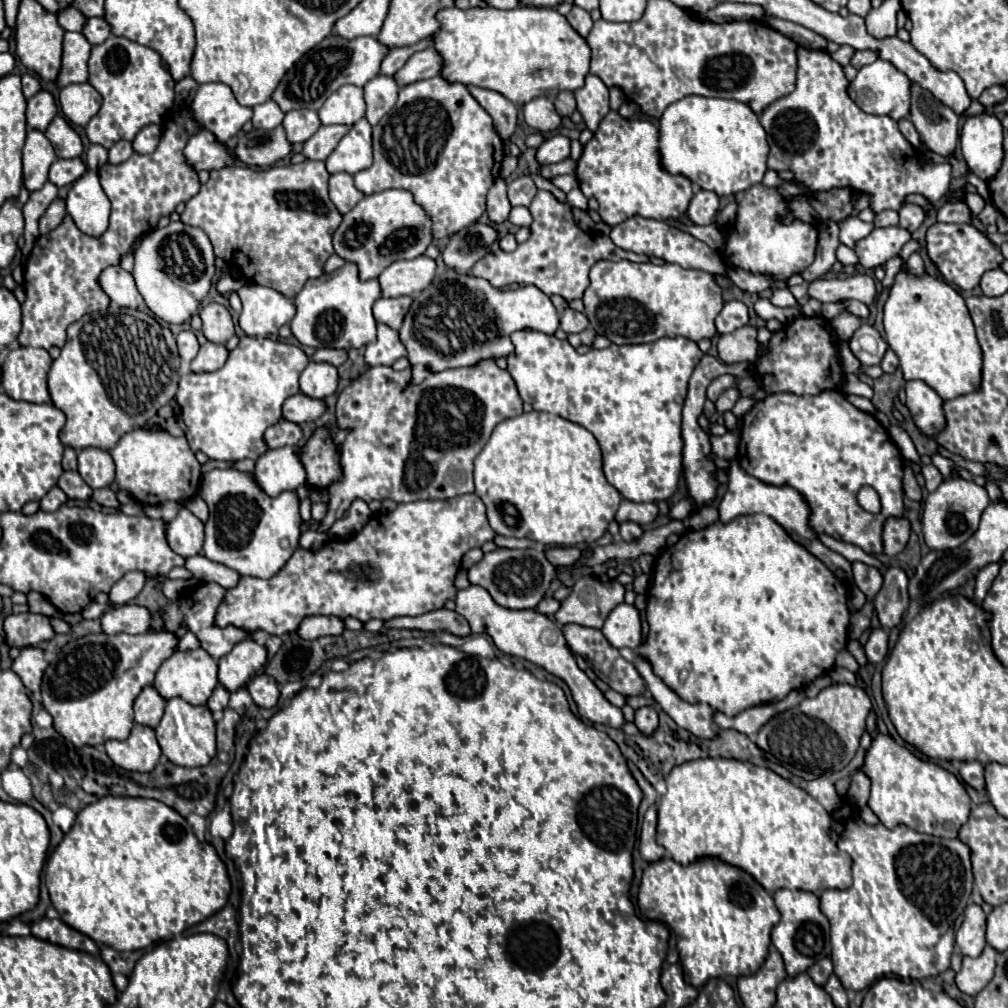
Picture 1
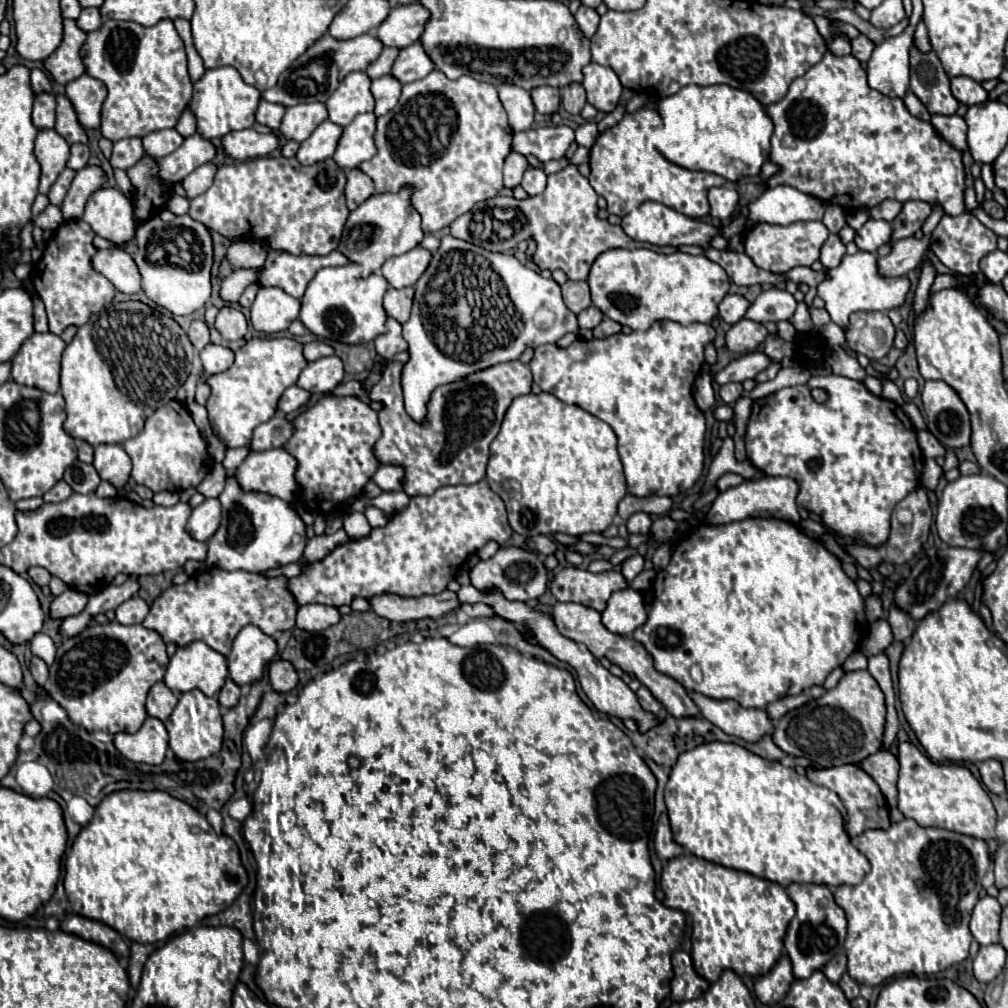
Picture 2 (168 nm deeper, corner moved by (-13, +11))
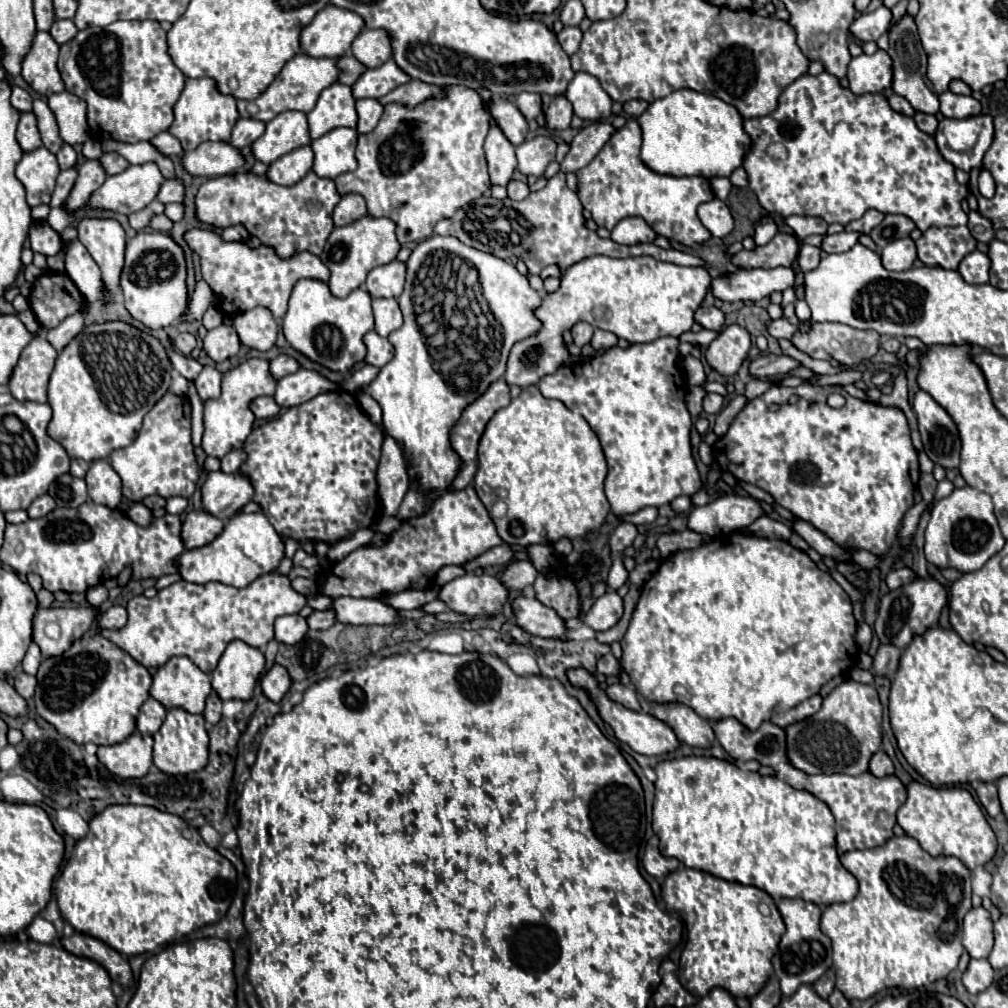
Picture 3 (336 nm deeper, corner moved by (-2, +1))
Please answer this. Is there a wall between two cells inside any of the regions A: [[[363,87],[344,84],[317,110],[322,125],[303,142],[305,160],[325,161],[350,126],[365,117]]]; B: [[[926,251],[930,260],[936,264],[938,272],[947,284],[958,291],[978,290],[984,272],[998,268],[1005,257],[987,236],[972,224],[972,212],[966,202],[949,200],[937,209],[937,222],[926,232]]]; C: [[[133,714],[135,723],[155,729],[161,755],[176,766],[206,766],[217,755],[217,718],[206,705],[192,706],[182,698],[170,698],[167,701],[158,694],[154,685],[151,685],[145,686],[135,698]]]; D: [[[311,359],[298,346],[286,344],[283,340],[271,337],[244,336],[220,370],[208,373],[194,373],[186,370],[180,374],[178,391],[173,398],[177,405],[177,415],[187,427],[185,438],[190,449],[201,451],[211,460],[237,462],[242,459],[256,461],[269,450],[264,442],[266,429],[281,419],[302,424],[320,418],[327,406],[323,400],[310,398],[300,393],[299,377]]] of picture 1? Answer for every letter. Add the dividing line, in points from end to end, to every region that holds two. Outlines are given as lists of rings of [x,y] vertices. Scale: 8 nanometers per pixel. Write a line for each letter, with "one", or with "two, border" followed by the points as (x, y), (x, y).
A: two, border (322, 125), (342, 123), (349, 126)
B: two, border (937, 222), (954, 223), (971, 224)
C: two, border (166, 700), (164, 711), (155, 728)
D: two, border (299, 393), (290, 395), (283, 402), (281, 407), (282, 418)

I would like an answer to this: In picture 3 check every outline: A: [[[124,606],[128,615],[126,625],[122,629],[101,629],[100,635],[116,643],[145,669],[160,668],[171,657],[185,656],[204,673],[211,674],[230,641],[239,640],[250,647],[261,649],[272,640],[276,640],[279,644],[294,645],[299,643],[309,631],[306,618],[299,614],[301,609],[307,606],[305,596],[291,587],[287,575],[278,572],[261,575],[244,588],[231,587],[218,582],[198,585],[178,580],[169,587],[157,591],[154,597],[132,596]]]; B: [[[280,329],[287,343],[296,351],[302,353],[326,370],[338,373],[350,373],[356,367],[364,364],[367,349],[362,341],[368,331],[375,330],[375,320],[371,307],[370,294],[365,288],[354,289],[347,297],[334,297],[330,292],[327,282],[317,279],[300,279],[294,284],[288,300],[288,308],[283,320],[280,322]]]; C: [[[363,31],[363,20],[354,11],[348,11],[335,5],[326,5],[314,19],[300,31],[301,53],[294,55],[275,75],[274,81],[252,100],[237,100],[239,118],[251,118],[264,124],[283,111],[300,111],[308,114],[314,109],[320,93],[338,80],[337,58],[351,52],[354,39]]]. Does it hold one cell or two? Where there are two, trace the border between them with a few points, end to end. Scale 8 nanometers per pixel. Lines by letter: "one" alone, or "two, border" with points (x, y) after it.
A: two, border (298, 614), (281, 614), (273, 622), (274, 639)
B: one
C: two, border (301, 53), (304, 52), (314, 57), (336, 59)

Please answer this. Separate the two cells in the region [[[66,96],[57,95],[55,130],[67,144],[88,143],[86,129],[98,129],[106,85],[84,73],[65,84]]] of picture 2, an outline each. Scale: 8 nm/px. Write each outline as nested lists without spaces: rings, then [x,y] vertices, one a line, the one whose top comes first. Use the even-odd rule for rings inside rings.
[[[84,73],[65,84],[66,96],[70,99],[79,122],[86,129],[98,129],[103,102],[107,97],[106,85]]]
[[[57,95],[56,99],[56,123],[54,128],[57,130],[57,133],[65,138],[69,146],[75,143],[87,144],[86,127],[83,127],[81,122],[79,122],[77,112],[75,112],[70,99],[63,95]]]

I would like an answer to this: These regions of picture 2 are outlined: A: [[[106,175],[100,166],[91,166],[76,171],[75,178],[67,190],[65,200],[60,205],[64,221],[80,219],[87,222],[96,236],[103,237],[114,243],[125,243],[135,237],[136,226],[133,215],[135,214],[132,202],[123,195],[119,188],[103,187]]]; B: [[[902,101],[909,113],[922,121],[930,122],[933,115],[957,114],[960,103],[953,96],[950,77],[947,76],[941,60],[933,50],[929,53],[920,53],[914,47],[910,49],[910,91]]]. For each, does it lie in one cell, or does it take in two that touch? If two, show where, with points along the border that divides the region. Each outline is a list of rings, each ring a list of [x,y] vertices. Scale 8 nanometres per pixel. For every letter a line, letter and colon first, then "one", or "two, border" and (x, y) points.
A: two, border (102, 186), (97, 188), (88, 197), (84, 205), (83, 217)
B: two, border (910, 91), (919, 99), (931, 116)

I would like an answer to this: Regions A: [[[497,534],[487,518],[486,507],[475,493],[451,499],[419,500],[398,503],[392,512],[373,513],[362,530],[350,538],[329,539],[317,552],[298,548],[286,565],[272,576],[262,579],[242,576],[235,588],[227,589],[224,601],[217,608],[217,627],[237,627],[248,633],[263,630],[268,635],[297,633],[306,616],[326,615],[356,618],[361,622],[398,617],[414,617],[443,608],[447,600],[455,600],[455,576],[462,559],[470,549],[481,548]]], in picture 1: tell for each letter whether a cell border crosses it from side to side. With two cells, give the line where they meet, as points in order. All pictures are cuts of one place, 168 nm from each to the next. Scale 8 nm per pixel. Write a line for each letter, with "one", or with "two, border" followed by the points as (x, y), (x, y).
A: one

